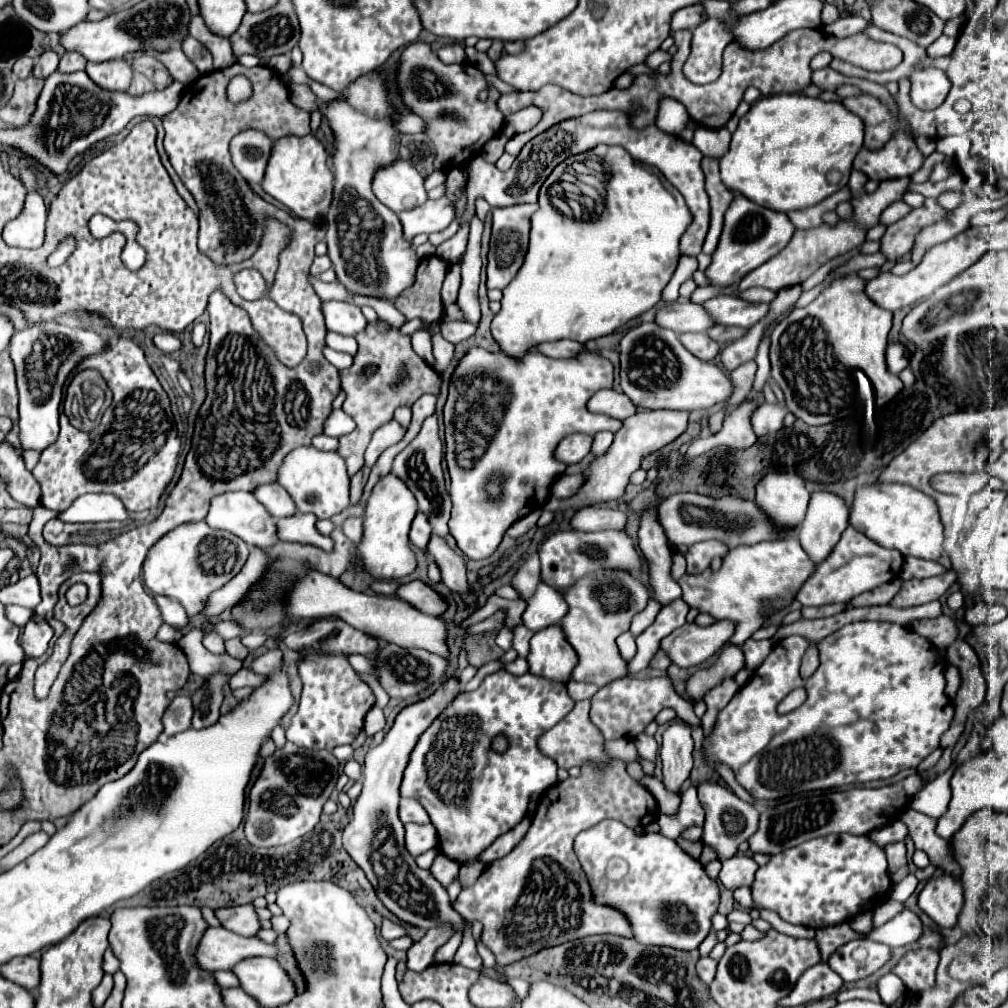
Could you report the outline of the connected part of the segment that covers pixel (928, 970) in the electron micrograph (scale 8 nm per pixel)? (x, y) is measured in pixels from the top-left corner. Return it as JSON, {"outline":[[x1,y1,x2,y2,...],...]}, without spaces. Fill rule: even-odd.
{"outline":[[918,948,918,950,908,952,892,968,892,972,904,980,906,988,912,994,918,994,934,986,936,966,938,966,938,952,928,950,928,948]]}

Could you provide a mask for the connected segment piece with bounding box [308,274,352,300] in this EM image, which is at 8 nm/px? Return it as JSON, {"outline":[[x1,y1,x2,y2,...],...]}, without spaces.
{"outline":[[308,274,310,278,310,284,312,288,316,290,316,294,322,298,322,300,352,300,350,292,340,284,340,282,332,282,332,284,326,284,318,278,314,278,312,274]]}

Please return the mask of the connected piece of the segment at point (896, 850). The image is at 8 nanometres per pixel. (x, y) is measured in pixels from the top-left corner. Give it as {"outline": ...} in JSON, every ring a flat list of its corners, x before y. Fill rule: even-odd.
{"outline":[[904,842,886,844,884,852,888,856,888,870,890,870,890,874,894,874,900,866,906,864,906,846,904,846]]}

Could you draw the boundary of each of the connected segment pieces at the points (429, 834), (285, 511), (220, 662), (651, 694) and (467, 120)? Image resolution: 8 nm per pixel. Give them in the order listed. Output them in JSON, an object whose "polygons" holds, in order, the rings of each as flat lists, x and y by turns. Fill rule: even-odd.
{"polygons":[[[404,824,404,828,406,828,406,850,414,858,430,848,436,848,438,838,432,824]],[[262,484,254,492,254,498,274,516,274,518,284,518,290,514,296,514,296,506,290,498,290,494,278,486,278,484]],[[192,628,188,634,184,634,184,638,178,642,178,646,184,650,184,654,188,658,190,672,198,678,208,678,218,672,232,676,242,668,242,660,232,658,230,654,214,656,212,652,208,652,202,644,202,632,198,628]],[[658,676,649,680,640,680,637,678,618,678,614,682,608,682,602,686,594,698,592,698,592,710,590,710,590,720,600,728,602,736,606,740,616,740,616,738,634,738,640,734,648,722,662,710,662,708,674,708,678,718,688,722,690,726,700,726,700,718,696,718,694,710,690,710,690,702,682,700,674,686,670,676]],[[414,42,404,48,396,72,396,86,404,106,428,126,424,128,424,134,436,148,434,170,448,172,450,168,472,160,478,156,474,152,480,152,502,128,504,114,496,106,500,92,488,88,484,74,470,64,444,64,424,42],[484,88,488,88,488,98,482,102,478,94]]]}

